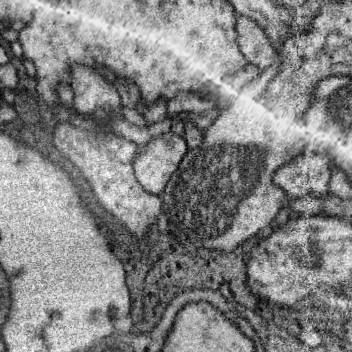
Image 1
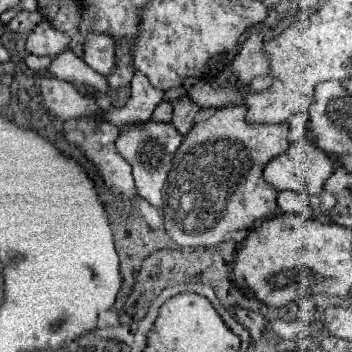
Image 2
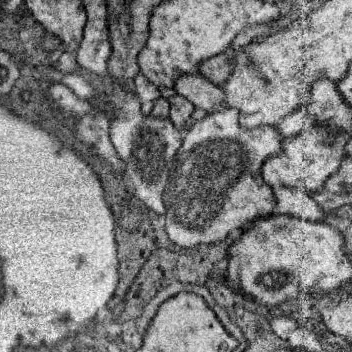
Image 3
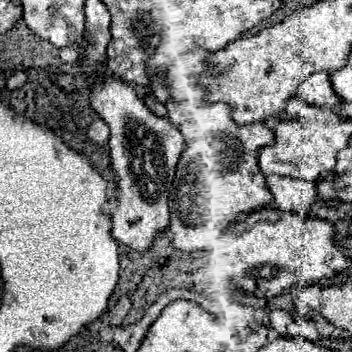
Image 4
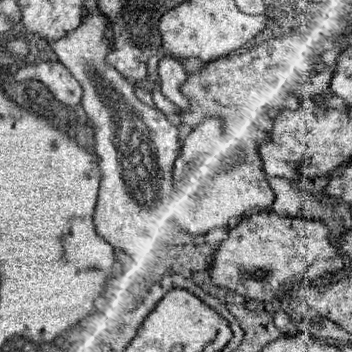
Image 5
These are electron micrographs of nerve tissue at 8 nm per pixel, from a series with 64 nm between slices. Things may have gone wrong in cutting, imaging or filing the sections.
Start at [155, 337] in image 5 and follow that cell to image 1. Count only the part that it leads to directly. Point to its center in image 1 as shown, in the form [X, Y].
[204, 347]

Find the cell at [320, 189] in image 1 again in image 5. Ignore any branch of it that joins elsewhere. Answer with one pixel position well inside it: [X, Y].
[305, 143]

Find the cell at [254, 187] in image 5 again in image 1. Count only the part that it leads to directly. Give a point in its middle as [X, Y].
[223, 195]

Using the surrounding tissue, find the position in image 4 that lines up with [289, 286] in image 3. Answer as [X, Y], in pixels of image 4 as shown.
[288, 279]

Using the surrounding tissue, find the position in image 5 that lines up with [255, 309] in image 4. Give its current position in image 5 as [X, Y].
[260, 311]

